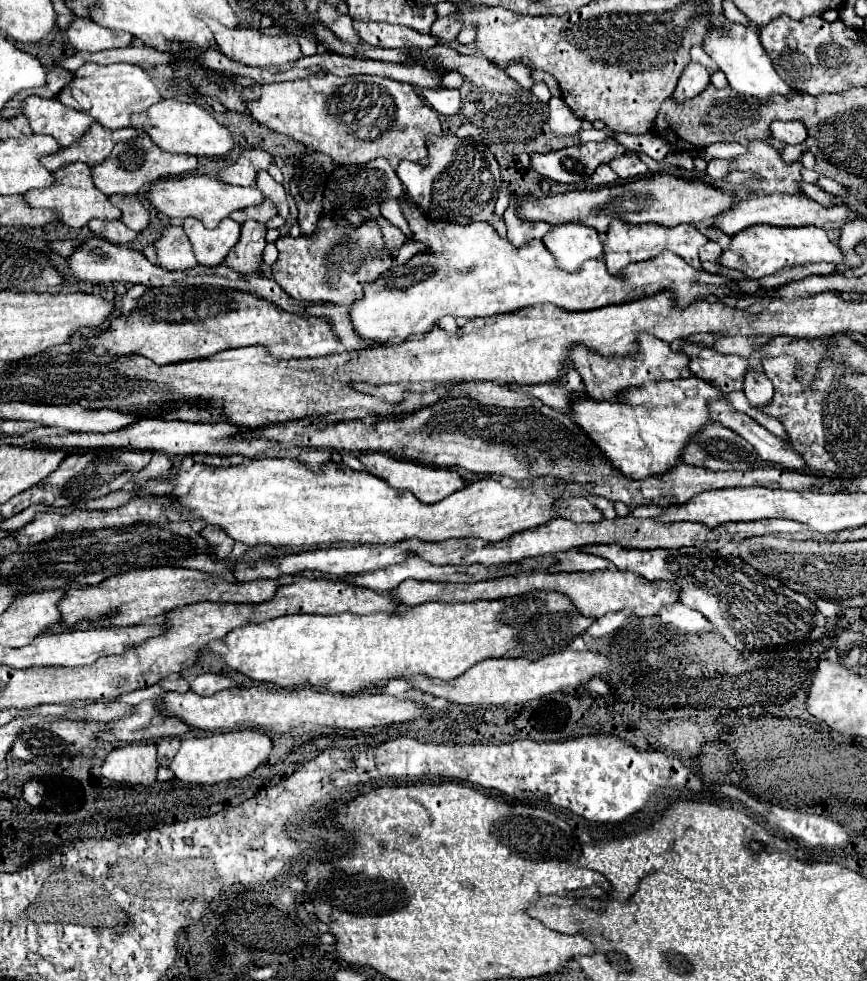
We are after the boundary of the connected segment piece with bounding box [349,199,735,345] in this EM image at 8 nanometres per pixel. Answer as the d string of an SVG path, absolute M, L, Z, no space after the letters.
M401 199L401 207L411 231L415 233L413 241L427 245L431 251L417 253L405 265L393 265L379 279L365 283L363 297L355 301L349 311L353 329L365 341L381 345L389 341L397 343L409 335L421 335L429 331L445 315L469 319L493 317L543 303L553 303L565 311L589 311L605 305L643 299L665 287L675 289L679 307L689 305L695 301L695 297L715 295L721 299L735 295L735 291L729 287L731 279L697 271L673 253L661 253L653 261L633 263L621 277L613 277L607 271L605 261L585 261L581 273L565 273L555 267L553 255L547 253L543 241L529 241L529 245L513 247L507 239L501 239L489 223L427 223L411 201Z

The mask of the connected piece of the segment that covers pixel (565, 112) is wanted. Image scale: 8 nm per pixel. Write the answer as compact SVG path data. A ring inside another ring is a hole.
M551 97L549 101L549 127L555 135L575 135L581 127L581 119L571 113L571 109L561 101L561 97Z

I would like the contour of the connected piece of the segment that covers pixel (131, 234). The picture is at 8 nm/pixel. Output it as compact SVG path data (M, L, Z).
M91 219L89 225L87 225L97 237L101 239L107 239L111 243L117 243L117 245L125 245L125 243L131 243L135 239L135 231L129 229L125 223L121 221L101 221L101 219Z

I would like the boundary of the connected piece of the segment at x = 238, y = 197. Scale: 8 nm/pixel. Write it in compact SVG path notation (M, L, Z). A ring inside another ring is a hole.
M189 175L189 177L177 177L177 179L167 179L159 181L151 187L147 199L167 217L171 219L185 219L185 217L195 217L199 219L205 227L213 229L217 227L225 217L229 217L233 211L247 209L247 207L257 207L263 203L263 193L257 187L237 187L223 183L217 177L205 177L205 175Z

